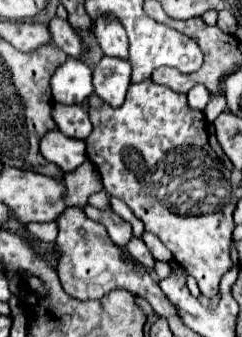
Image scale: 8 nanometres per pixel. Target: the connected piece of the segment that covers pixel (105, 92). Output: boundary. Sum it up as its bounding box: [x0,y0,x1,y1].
[93,56,131,108]

